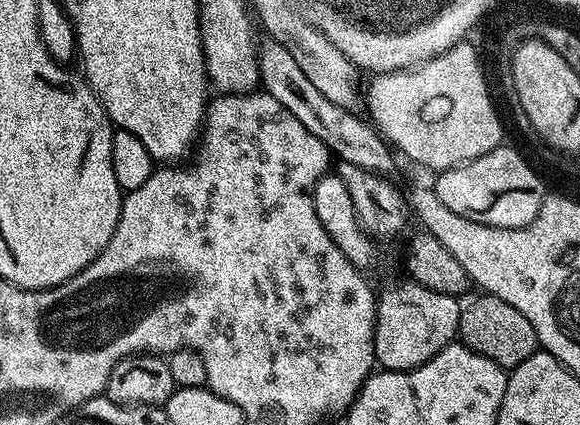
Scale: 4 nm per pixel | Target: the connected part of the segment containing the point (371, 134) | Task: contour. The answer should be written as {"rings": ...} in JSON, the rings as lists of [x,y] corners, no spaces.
{"rings":[[[278,42],[268,43],[261,48],[258,60],[259,82],[263,90],[295,115],[296,119],[304,124],[305,129],[324,142],[326,148],[339,160],[364,167],[364,171],[390,175],[394,169],[395,154],[373,124],[364,119],[363,122],[353,114],[353,110],[344,109],[332,103],[330,99],[325,99],[324,95],[309,82],[304,71],[300,70],[296,59],[288,57],[288,53],[283,51]]]}

